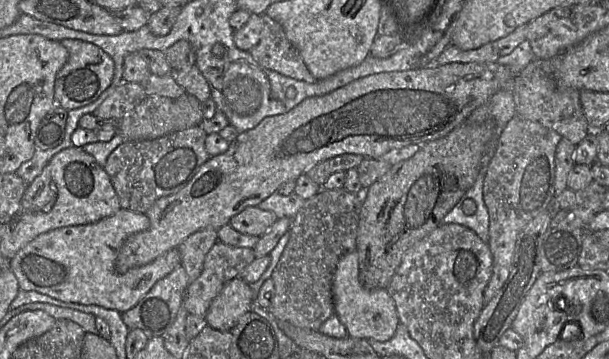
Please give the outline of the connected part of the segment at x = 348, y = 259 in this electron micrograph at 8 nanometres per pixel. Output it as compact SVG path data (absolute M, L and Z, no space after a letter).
M356 250L344 255L337 264L332 293L335 314L346 327L348 336L373 339L379 342L390 340L399 325L395 302L386 289L365 290L359 282L359 256Z

